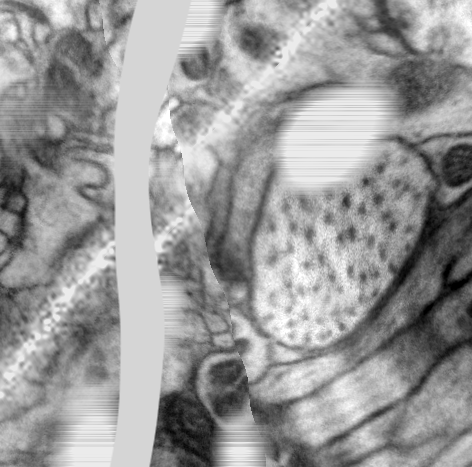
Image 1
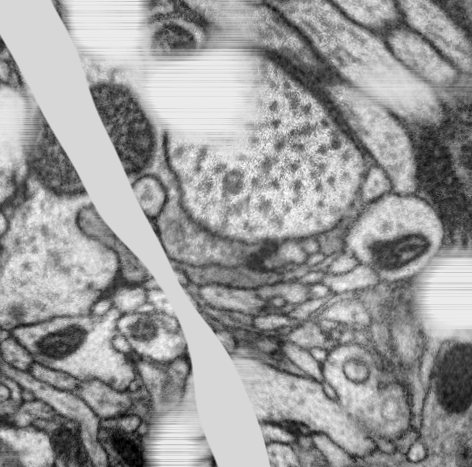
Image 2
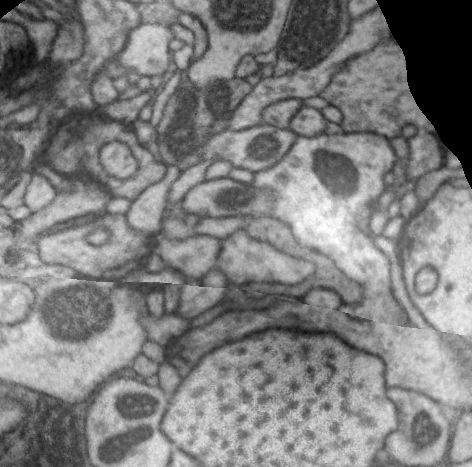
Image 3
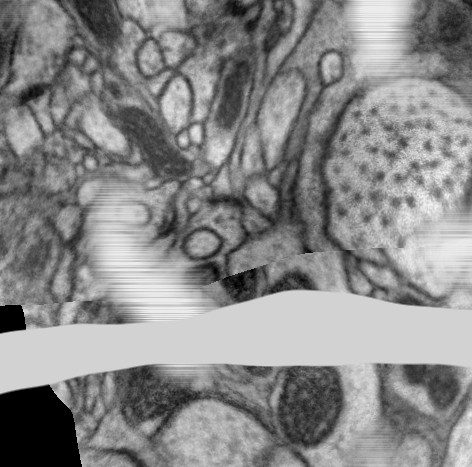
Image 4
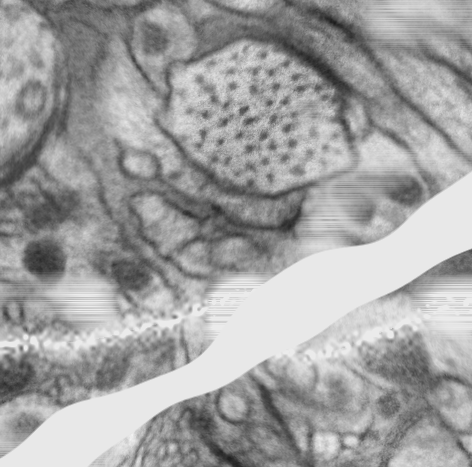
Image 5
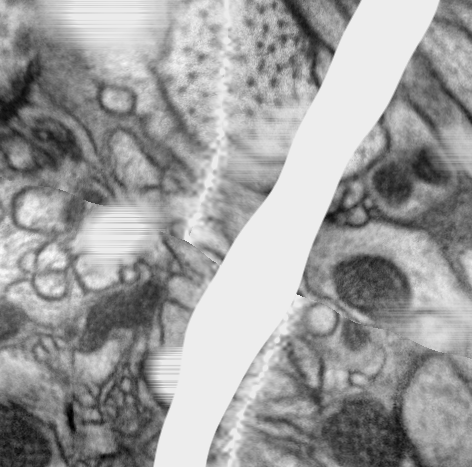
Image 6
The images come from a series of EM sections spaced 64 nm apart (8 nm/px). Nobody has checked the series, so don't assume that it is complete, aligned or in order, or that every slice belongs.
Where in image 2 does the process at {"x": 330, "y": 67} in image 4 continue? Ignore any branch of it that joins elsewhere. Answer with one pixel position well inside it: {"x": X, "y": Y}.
{"x": 150, "y": 199}

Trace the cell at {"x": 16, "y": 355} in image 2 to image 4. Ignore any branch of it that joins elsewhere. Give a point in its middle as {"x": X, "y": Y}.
{"x": 174, "y": 47}

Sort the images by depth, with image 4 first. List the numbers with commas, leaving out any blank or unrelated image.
4, 6, 5, 3, 1, 2

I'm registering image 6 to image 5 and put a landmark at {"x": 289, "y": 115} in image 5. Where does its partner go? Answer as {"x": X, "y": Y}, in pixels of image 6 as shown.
{"x": 274, "y": 67}

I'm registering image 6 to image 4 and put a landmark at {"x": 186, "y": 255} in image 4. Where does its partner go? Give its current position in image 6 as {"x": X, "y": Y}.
{"x": 326, "y": 336}

